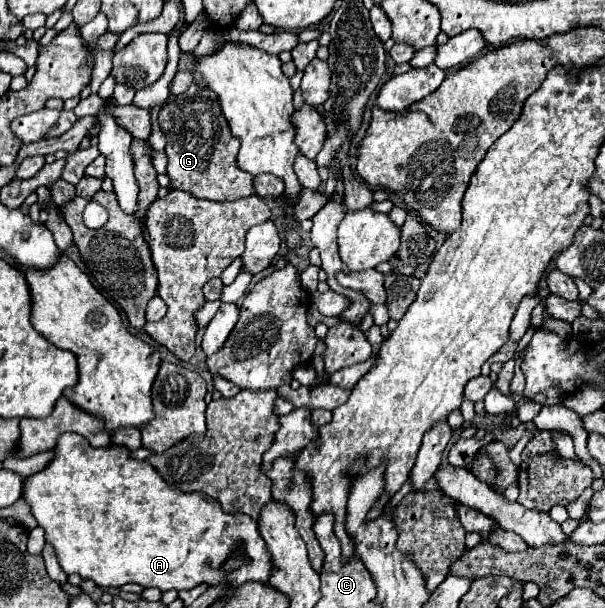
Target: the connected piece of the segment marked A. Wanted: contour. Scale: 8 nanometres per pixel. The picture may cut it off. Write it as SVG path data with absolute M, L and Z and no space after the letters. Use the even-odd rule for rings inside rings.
M64 433L58 437L58 443L54 447L54 459L38 473L30 475L24 479L24 489L22 489L22 499L30 505L30 513L34 515L34 519L38 521L38 525L46 531L46 541L54 547L54 553L58 555L58 563L60 567L64 569L64 573L72 575L72 573L78 573L82 579L92 579L96 585L100 587L122 587L126 583L138 583L142 587L158 587L160 591L168 591L168 589L176 589L176 591L182 591L182 589L190 589L198 583L208 583L208 585L218 585L218 583L234 583L234 585L240 585L240 583L246 583L246 581L268 581L270 577L270 571L272 571L272 563L270 563L270 555L266 551L266 545L264 545L264 539L260 537L258 533L258 523L248 517L248 515L242 515L242 513L224 513L220 503L210 499L210 497L204 497L202 493L184 493L172 485L168 485L160 475L158 471L154 471L154 467L148 463L148 461L136 461L132 459L130 455L130 449L124 447L124 445L116 445L116 443L110 443L108 447L100 447L100 449L94 449L82 435L78 433ZM246 543L246 555L250 559L250 563L242 565L238 571L232 571L232 573L226 573L222 571L222 563L224 559L238 547Z

